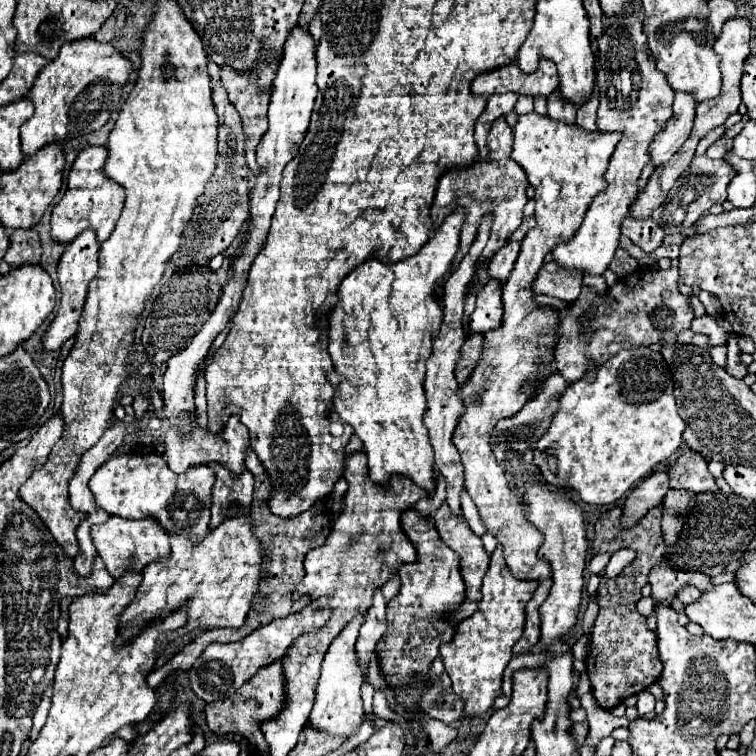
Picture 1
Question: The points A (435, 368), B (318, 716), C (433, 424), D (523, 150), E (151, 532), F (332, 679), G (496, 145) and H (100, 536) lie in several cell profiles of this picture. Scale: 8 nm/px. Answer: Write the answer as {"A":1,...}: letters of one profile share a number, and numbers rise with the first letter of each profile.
{"A":1,"B":2,"C":1,"D":3,"E":4,"F":2,"G":5,"H":4}

